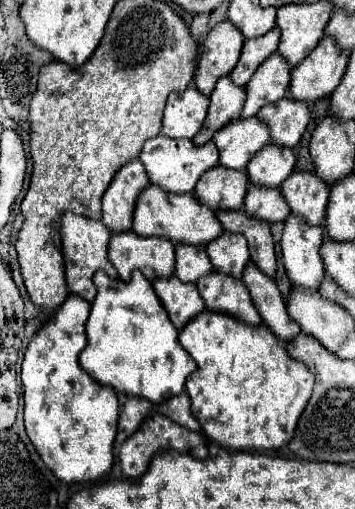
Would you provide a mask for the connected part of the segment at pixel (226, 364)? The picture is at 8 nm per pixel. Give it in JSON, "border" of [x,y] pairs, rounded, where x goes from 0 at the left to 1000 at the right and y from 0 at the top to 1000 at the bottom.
{"border":[[[572,609],[515,640],[504,672],[555,711],[555,727],[527,743],[521,762],[538,778],[538,806],[583,861],[651,884],[786,884],[814,872],[837,825],[876,782],[882,739],[859,715],[808,699],[803,676],[752,640],[696,644],[696,637],[662,637],[651,621],[611,621],[611,613]]]}

